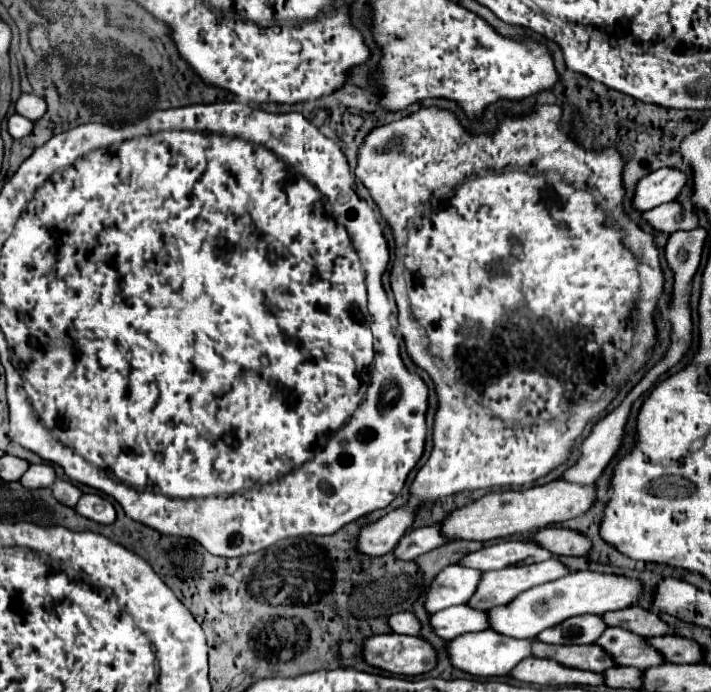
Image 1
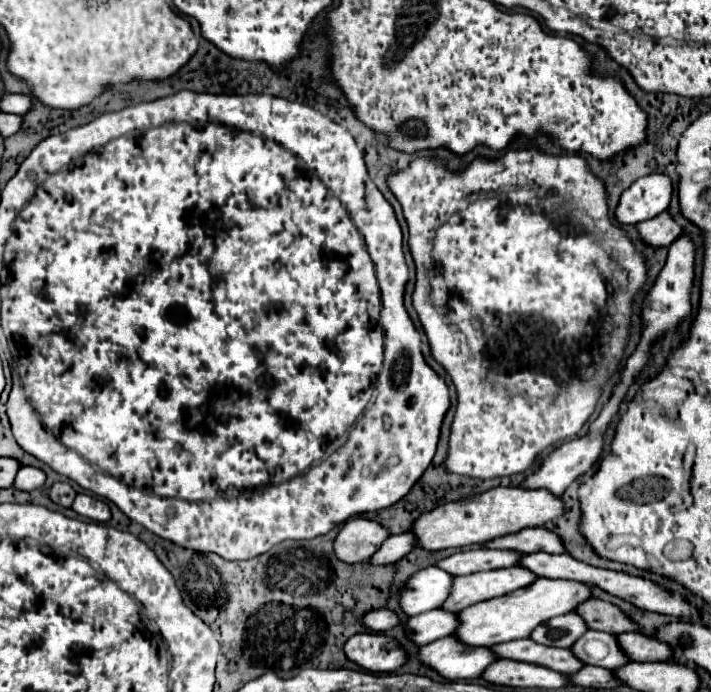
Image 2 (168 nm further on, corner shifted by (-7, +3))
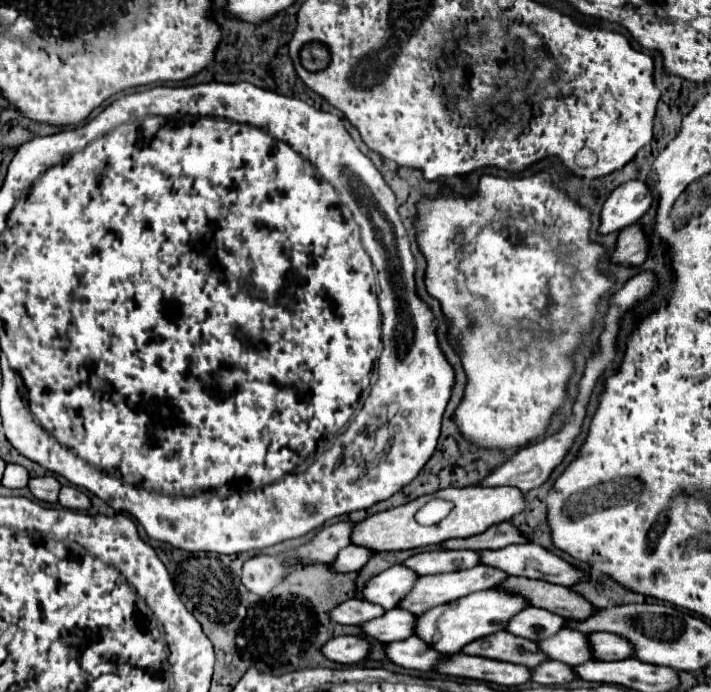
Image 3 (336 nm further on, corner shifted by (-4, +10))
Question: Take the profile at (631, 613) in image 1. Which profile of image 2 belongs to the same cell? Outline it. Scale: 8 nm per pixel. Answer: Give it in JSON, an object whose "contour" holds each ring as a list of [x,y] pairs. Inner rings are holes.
{"contour":[[[587,598],[575,608],[575,612],[585,620],[587,628],[591,630],[609,632],[615,636],[635,630],[635,624],[617,606],[597,598]]]}

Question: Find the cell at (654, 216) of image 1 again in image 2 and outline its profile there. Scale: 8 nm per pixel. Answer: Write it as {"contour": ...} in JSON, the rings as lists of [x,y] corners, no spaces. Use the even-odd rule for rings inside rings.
{"contour":[[[661,212],[659,216],[645,220],[643,224],[637,224],[635,228],[639,232],[639,238],[645,244],[657,246],[657,248],[669,246],[681,234],[681,228],[677,226],[677,222],[667,212]]]}

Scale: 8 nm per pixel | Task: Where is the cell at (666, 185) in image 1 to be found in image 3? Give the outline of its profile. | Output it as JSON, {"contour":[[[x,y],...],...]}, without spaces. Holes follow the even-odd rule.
{"contour":[[[626,181],[612,191],[602,207],[600,233],[622,231],[624,227],[636,223],[652,205],[652,191],[644,181]]]}

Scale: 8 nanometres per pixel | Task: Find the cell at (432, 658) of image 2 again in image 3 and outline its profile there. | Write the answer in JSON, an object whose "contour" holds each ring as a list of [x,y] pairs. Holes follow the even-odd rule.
{"contour":[[[416,635],[404,641],[388,643],[386,653],[388,653],[388,659],[394,661],[396,665],[406,667],[406,669],[420,669],[420,671],[432,671],[442,661],[448,659],[448,655],[436,653],[432,647],[424,645],[424,641],[420,641],[420,637]]]}

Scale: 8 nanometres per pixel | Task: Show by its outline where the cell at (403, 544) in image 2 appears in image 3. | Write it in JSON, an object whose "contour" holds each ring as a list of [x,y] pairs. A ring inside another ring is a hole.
{"contour":[[[348,545],[346,549],[342,549],[336,557],[336,561],[332,563],[336,567],[336,571],[348,573],[348,571],[360,571],[362,565],[368,563],[368,559],[374,555],[372,549],[362,547],[362,545]]]}

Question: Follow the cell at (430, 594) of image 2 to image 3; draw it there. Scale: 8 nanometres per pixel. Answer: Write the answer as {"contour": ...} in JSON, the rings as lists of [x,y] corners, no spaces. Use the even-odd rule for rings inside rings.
{"contour":[[[394,565],[372,577],[362,591],[362,597],[366,601],[382,605],[384,609],[394,609],[400,605],[400,601],[404,601],[404,595],[408,595],[408,589],[412,589],[412,585],[416,585],[418,577],[420,575],[412,573],[408,567]]]}

